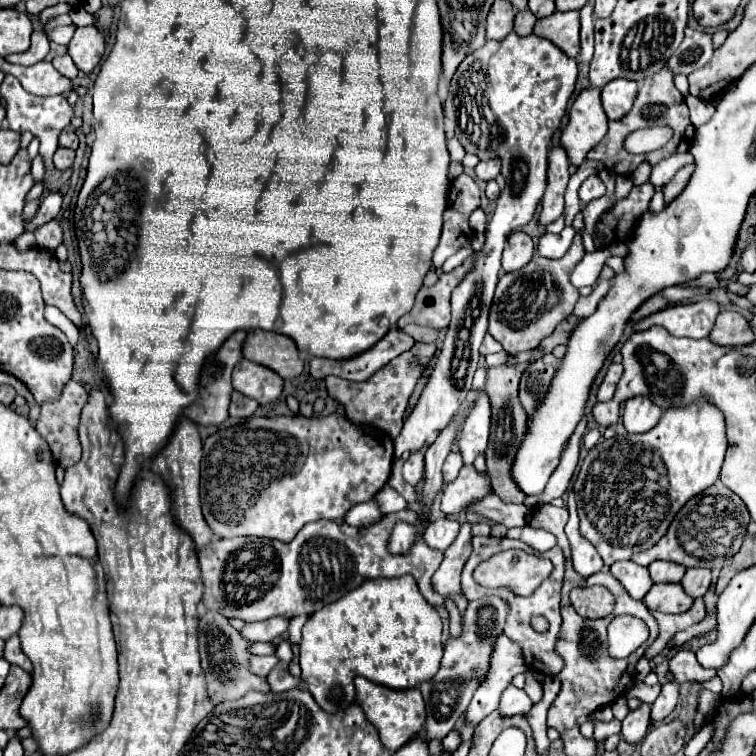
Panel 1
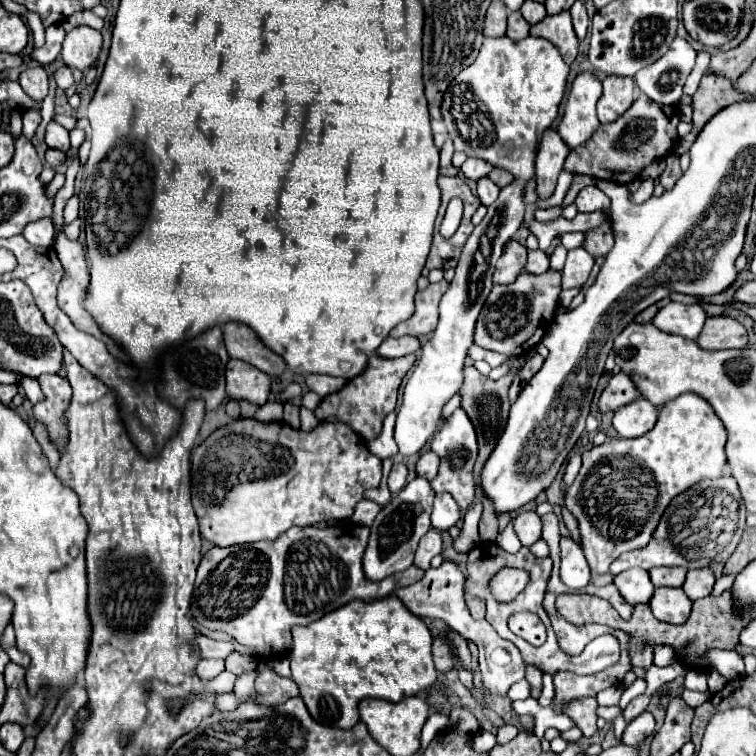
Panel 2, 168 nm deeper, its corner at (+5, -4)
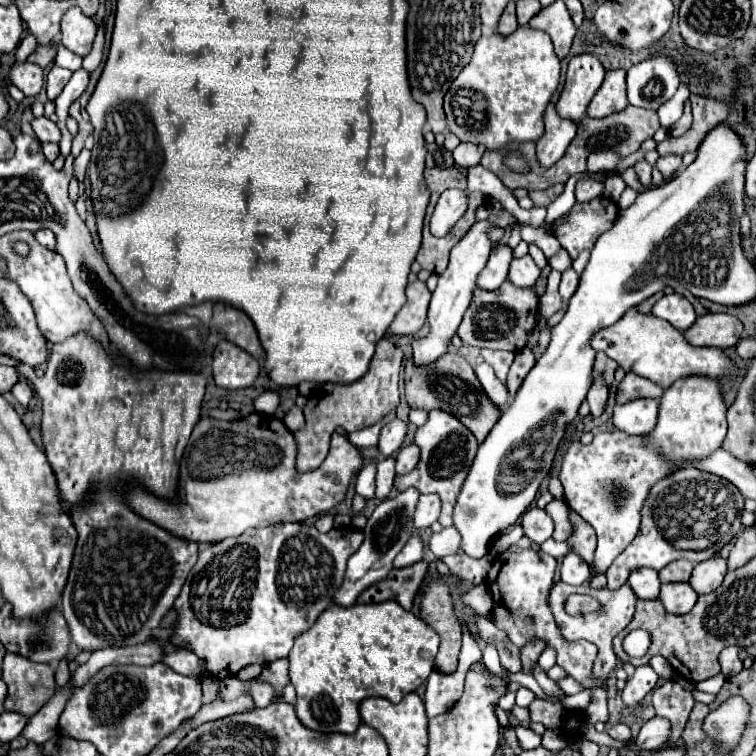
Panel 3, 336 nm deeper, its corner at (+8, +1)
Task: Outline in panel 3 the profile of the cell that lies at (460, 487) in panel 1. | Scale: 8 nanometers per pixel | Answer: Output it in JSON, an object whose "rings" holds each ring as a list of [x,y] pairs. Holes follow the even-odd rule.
{"rings":[[[435,494],[419,496],[419,502],[417,502],[417,508],[415,508],[413,526],[417,530],[423,530],[423,528],[431,526],[433,522],[437,522],[439,512],[441,512],[441,500]]]}

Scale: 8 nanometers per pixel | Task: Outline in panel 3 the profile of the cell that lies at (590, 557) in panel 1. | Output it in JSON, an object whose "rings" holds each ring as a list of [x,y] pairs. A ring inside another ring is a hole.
{"rings":[[[573,552],[563,558],[559,572],[561,572],[561,580],[565,584],[571,584],[571,586],[581,586],[589,578],[587,562]]]}

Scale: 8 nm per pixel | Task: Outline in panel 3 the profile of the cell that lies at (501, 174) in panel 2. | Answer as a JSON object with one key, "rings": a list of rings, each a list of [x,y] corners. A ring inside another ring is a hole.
{"rings":[[[627,106],[623,112],[617,112],[617,114],[611,114],[607,118],[601,118],[601,120],[595,120],[595,118],[589,118],[589,116],[583,116],[581,122],[579,122],[579,128],[577,128],[577,136],[573,138],[573,142],[569,144],[567,152],[563,154],[563,158],[559,162],[555,162],[555,166],[549,166],[549,168],[543,168],[539,166],[537,158],[535,158],[535,144],[533,142],[523,142],[523,144],[517,144],[515,148],[525,154],[529,158],[529,174],[515,174],[511,170],[505,168],[503,164],[503,158],[505,158],[505,152],[509,152],[507,148],[503,150],[485,150],[483,158],[481,158],[481,166],[489,168],[491,172],[495,172],[499,176],[499,180],[509,188],[509,190],[515,190],[515,188],[527,188],[527,190],[547,190],[549,186],[553,184],[565,184],[573,174],[581,174],[585,172],[587,168],[587,156],[591,152],[597,152],[597,150],[613,150],[617,154],[631,154],[631,152],[637,152],[641,148],[641,144],[649,138],[653,138],[653,134],[659,130],[659,120],[657,120],[657,114],[653,110],[645,110],[645,108],[637,108],[637,106]]]}

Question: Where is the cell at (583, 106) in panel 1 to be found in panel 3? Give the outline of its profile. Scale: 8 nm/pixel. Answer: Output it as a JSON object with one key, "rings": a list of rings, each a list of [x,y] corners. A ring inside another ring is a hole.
{"rings":[[[591,54],[573,56],[567,66],[565,86],[555,104],[557,112],[563,118],[571,118],[577,122],[581,116],[585,116],[591,98],[603,84],[603,78],[605,68],[597,60],[597,56]]]}

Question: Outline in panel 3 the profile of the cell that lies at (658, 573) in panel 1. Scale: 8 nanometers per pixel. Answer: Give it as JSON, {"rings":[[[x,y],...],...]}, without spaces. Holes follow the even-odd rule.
{"rings":[[[675,560],[671,564],[667,564],[663,570],[659,570],[659,578],[661,582],[687,582],[691,578],[693,572],[693,562],[683,562],[683,560]]]}

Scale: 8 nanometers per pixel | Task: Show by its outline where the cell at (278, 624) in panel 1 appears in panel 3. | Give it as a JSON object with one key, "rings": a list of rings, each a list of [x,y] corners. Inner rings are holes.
{"rings":[[[153,640],[137,644],[137,646],[95,650],[91,654],[89,662],[85,662],[85,664],[81,664],[77,668],[77,672],[73,676],[73,684],[75,684],[75,688],[83,686],[97,670],[101,670],[103,666],[109,666],[109,664],[141,664],[141,666],[149,666],[149,664],[161,662],[161,656],[163,656],[163,650]]]}

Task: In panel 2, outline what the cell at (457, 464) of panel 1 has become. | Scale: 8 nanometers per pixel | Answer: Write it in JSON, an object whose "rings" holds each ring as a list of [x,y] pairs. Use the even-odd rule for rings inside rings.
{"rings":[[[426,451],[416,463],[416,473],[428,481],[434,479],[434,475],[438,475],[438,455],[434,455],[434,451]]]}

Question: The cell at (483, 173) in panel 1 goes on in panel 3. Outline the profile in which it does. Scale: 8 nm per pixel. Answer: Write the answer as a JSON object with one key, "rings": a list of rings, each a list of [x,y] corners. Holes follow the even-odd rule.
{"rings":[[[461,142],[461,144],[453,150],[453,158],[455,158],[455,164],[457,164],[459,168],[471,168],[471,166],[479,164],[483,152],[485,152],[485,146],[471,144],[471,142]]]}

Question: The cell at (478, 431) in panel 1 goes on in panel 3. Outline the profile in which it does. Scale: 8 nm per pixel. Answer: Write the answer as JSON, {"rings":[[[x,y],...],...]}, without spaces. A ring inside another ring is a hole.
{"rings":[[[431,410],[429,412],[427,422],[423,426],[419,426],[415,432],[415,444],[421,450],[419,464],[409,474],[397,476],[395,488],[397,488],[397,492],[403,492],[407,488],[417,488],[421,494],[437,494],[441,498],[439,524],[451,526],[453,524],[451,512],[453,512],[457,494],[463,486],[463,480],[467,478],[467,472],[471,468],[471,462],[475,458],[479,444],[477,444],[475,436],[471,434],[471,430],[467,430],[467,426],[463,426],[455,416],[451,416],[443,410]]]}

